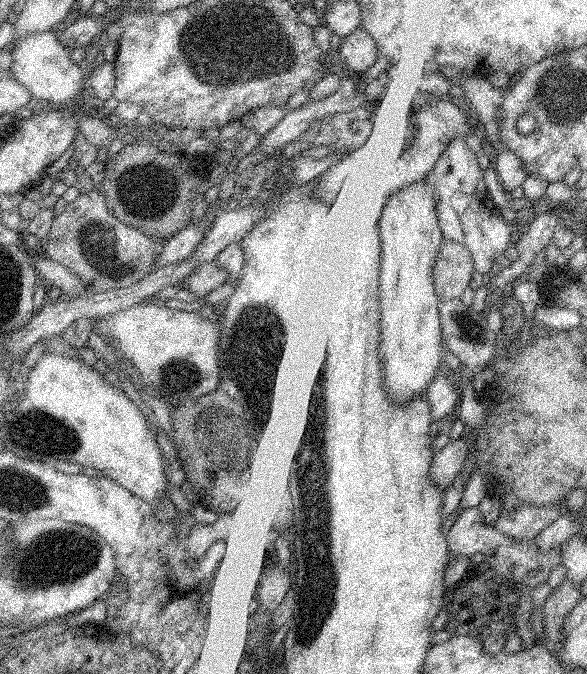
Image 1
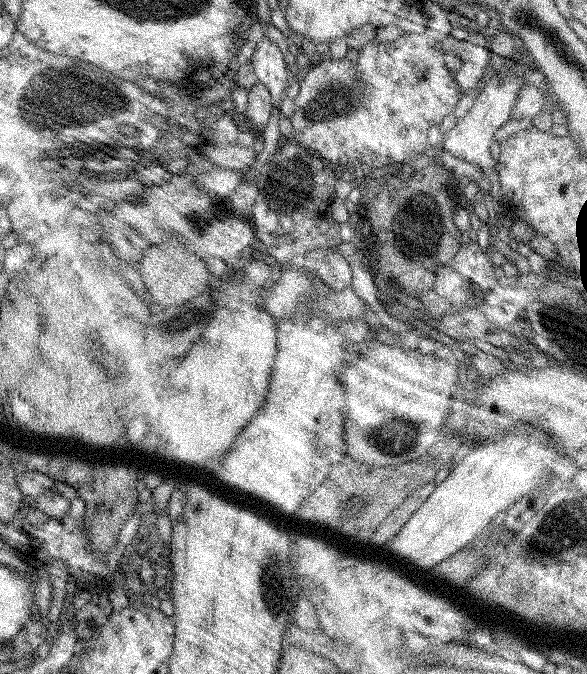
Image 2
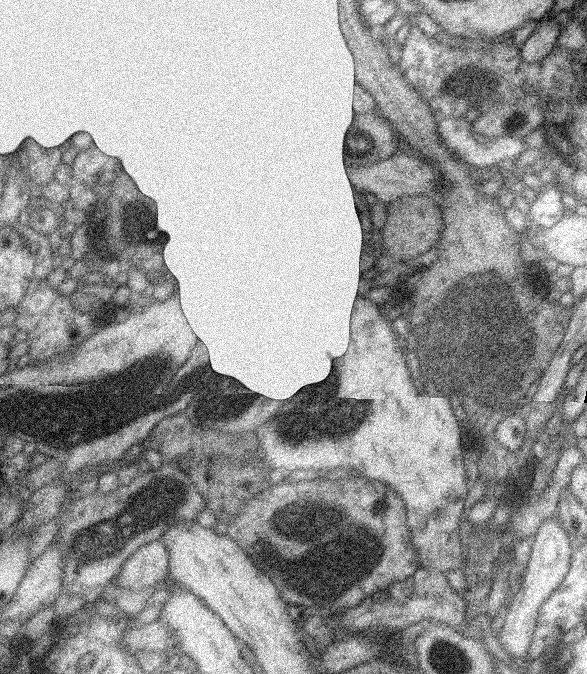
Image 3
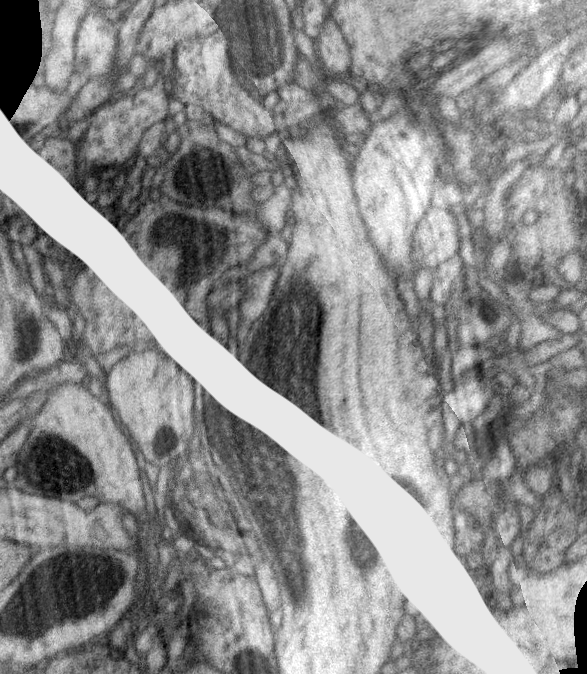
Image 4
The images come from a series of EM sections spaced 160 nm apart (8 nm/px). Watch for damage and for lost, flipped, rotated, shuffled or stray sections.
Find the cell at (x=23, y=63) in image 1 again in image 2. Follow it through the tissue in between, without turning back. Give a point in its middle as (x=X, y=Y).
(x=471, y=138)

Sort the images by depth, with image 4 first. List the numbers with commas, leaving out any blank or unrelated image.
4, 1, 2, 3

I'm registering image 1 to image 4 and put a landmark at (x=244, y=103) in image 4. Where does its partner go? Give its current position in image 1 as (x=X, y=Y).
(x=199, y=91)

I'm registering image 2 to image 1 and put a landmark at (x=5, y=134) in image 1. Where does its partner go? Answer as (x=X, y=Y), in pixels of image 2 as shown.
(x=544, y=148)

